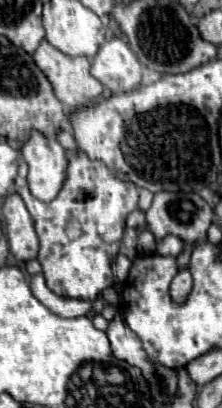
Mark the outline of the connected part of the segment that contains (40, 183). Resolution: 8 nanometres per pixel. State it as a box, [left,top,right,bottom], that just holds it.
[20,130,68,202]

